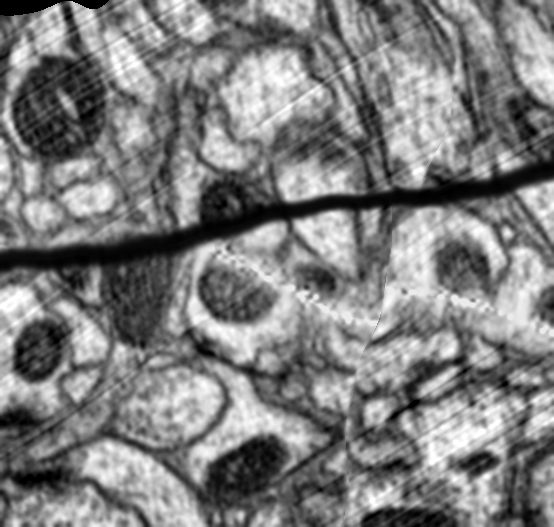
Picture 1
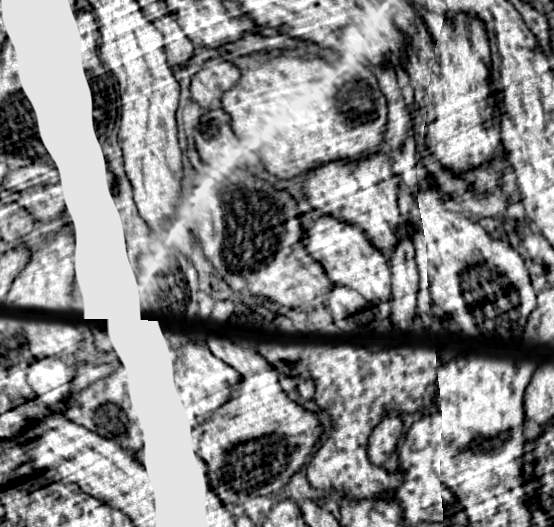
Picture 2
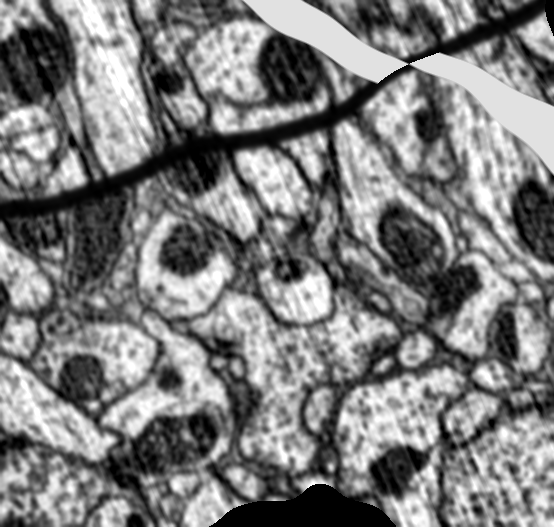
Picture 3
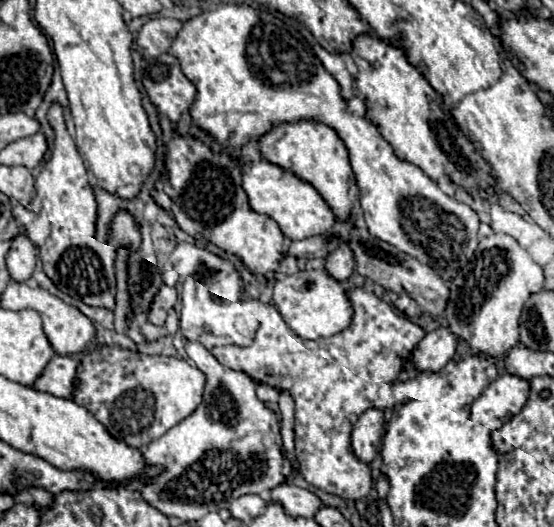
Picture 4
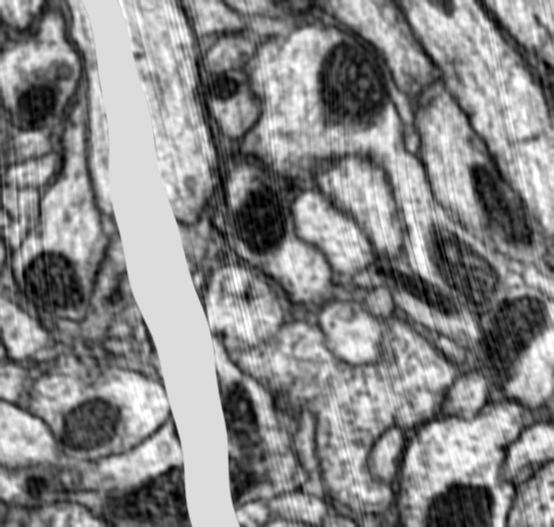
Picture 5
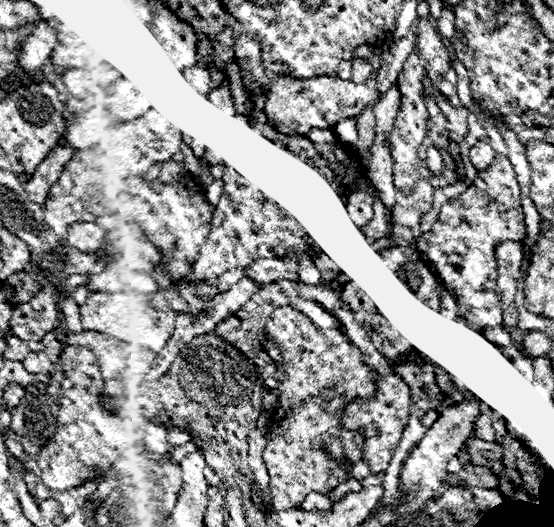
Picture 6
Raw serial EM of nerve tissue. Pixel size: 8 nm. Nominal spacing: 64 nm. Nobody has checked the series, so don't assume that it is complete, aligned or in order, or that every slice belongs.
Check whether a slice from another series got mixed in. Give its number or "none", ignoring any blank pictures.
6

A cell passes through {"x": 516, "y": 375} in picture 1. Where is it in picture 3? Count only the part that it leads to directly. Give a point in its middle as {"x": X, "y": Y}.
{"x": 494, "y": 376}

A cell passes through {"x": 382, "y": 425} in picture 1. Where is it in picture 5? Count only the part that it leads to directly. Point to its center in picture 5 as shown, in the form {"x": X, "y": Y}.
{"x": 383, "y": 460}

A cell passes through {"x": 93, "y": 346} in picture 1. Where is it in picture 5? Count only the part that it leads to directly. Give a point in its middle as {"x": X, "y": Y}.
{"x": 22, "y": 335}

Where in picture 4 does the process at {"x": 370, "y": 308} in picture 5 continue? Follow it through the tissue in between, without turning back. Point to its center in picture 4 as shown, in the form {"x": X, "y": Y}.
{"x": 339, "y": 266}

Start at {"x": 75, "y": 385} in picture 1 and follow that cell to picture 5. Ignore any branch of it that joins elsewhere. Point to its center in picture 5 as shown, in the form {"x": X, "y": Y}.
{"x": 5, "y": 383}

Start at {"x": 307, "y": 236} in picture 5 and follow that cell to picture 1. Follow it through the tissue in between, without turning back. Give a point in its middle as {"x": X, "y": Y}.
{"x": 324, "y": 218}

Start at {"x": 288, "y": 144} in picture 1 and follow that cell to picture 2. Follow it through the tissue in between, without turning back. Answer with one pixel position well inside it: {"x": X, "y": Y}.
{"x": 365, "y": 193}

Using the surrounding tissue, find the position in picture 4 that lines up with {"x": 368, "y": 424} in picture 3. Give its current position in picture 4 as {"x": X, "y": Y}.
{"x": 420, "y": 440}

